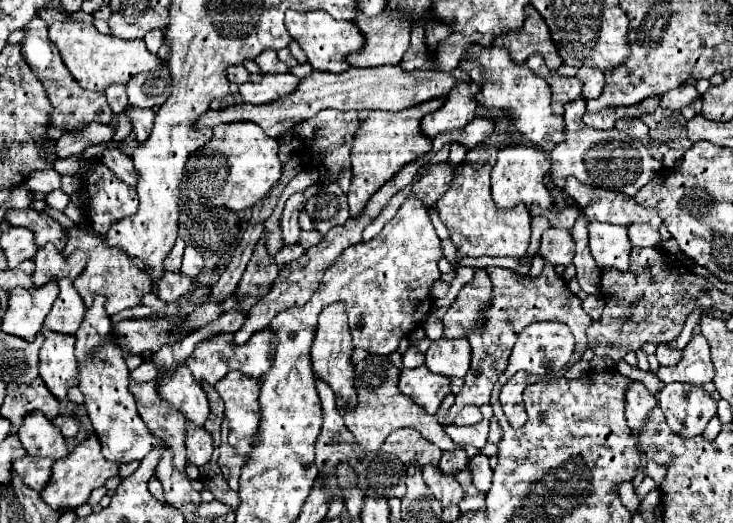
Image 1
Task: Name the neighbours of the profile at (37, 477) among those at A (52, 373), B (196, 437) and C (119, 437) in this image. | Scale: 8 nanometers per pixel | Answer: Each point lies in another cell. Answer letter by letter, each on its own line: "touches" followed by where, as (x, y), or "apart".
A: apart
B: apart
C: apart

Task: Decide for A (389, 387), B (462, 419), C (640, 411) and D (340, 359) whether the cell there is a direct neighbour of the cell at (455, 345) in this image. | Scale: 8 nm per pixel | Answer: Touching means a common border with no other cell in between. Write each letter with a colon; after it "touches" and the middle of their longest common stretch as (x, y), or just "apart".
A: apart
B: apart
C: apart
D: apart

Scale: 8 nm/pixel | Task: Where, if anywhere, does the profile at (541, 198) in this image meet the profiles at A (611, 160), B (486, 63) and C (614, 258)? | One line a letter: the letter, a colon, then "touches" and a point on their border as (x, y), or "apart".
A: touches (550, 162)
B: touches (539, 148)
C: apart

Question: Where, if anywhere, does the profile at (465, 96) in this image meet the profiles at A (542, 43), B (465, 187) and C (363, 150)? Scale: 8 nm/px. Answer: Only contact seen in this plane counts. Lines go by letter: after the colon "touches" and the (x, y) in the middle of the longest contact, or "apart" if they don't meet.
A: apart
B: apart
C: touches (428, 114)

